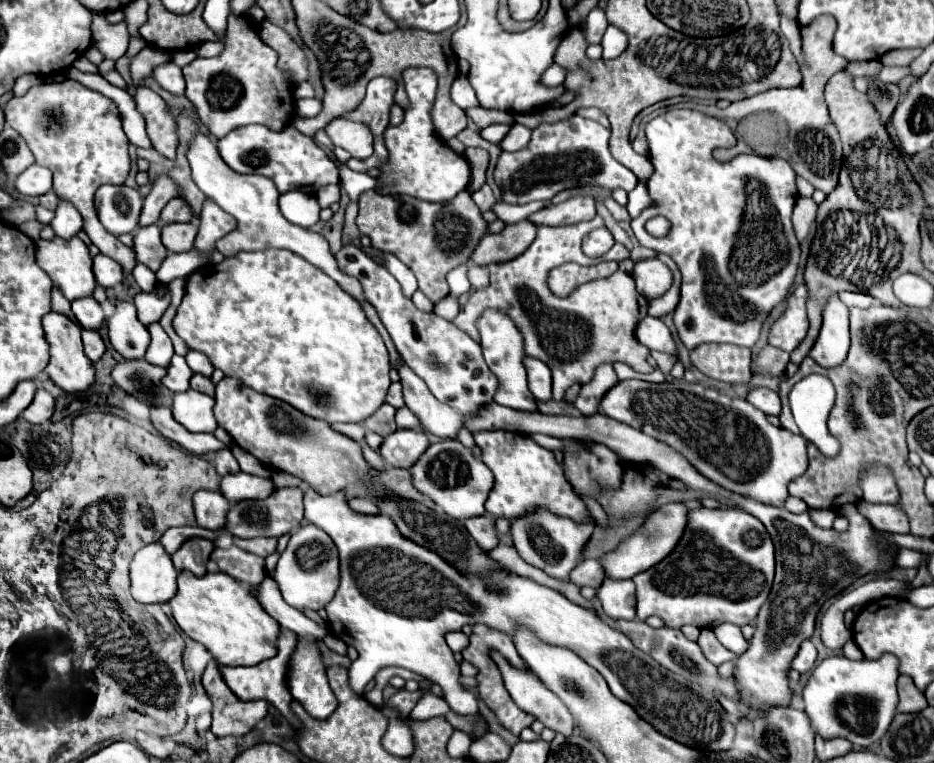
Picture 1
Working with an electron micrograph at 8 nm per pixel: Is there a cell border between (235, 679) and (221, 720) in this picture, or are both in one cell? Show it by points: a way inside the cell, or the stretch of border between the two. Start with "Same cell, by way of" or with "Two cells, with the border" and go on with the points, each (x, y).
Two cells, with the border (219, 666), (226, 685), (240, 699), (244, 701), (266, 700), (271, 703), (272, 709)

